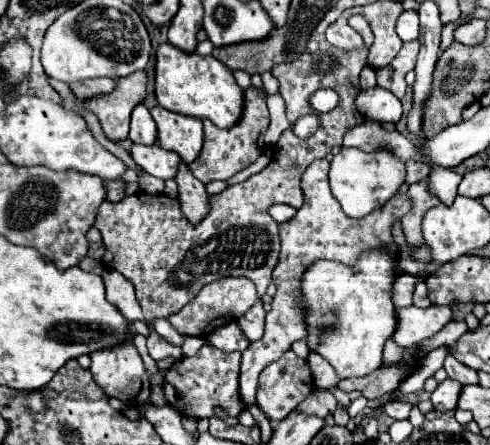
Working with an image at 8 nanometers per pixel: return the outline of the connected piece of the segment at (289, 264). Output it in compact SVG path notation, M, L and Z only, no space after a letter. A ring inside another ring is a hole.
M315 160L301 178L301 188L305 194L303 206L297 210L297 214L279 224L279 236L281 236L281 254L279 262L273 270L273 282L277 286L277 294L273 296L271 310L265 316L265 334L259 342L251 342L249 350L241 354L241 370L239 370L239 398L245 408L255 404L255 388L257 388L257 376L265 364L271 364L273 360L279 360L281 354L285 354L295 340L301 340L307 336L305 332L305 322L303 322L303 312L299 306L301 298L301 282L299 278L303 276L305 268L313 260L335 260L343 264L355 264L357 256L361 256L363 250L369 248L379 248L387 244L393 252L397 250L393 238L391 238L391 226L393 222L401 220L405 212L409 212L409 200L405 194L393 196L389 202L385 202L381 208L373 210L365 218L349 218L341 210L339 202L329 190L327 182L327 172L329 172L329 162L327 160Z

